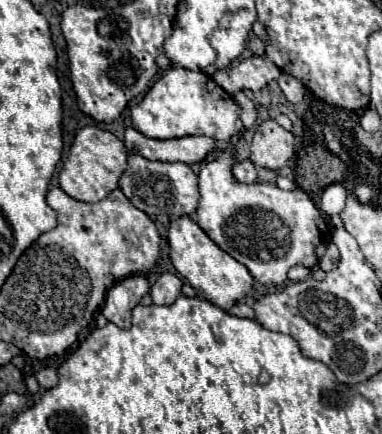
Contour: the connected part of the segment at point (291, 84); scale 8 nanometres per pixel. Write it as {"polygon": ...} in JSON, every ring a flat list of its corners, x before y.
{"polygon":[[282,72,282,76,278,78,278,84,280,84,280,88,282,88,284,96,288,98,288,102,298,104,298,102,302,102,302,100,304,100,306,88,304,88,304,84,302,84,298,78,294,78,292,74]]}

